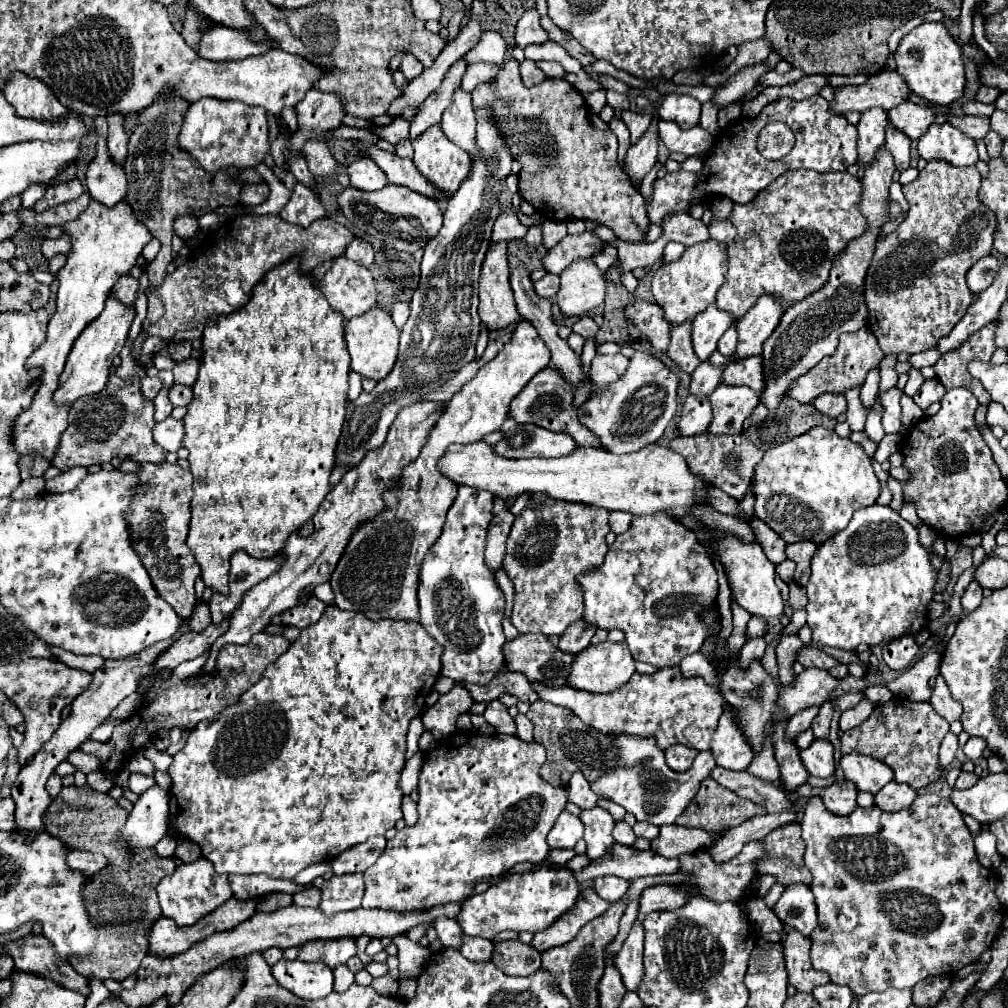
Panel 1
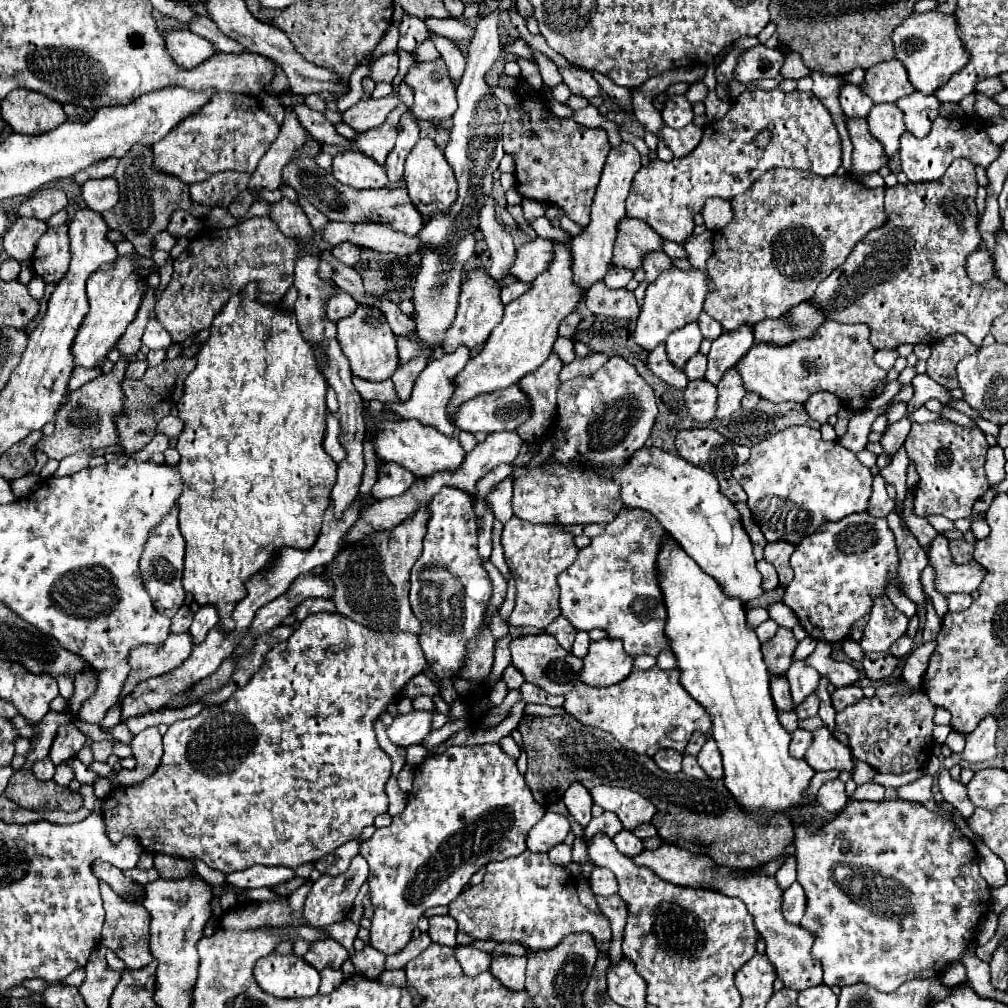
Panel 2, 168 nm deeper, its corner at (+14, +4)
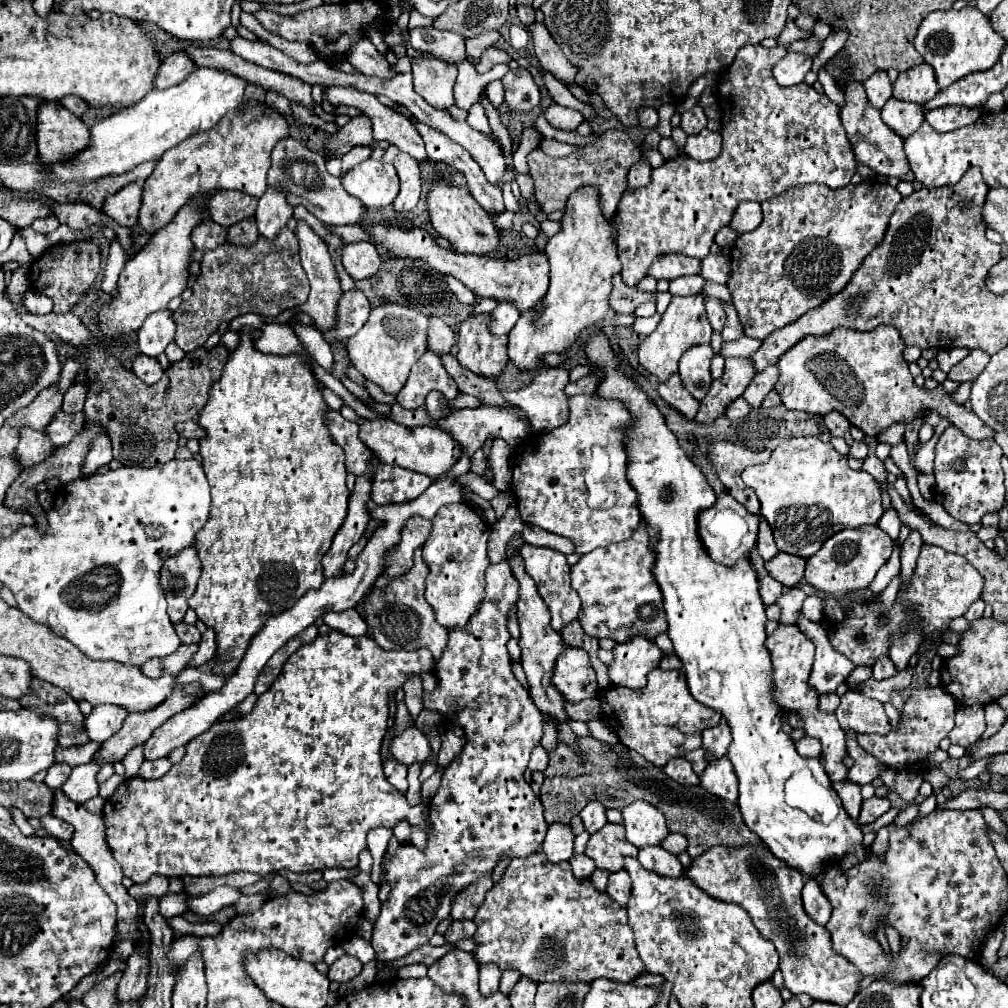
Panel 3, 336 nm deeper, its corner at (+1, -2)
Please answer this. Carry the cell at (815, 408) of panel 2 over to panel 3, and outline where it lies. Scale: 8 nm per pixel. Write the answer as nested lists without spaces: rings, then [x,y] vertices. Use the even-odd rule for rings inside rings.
[[[837,410],[825,414],[823,420],[825,420],[825,426],[831,430],[833,436],[843,436],[843,434],[849,430],[849,426],[851,426],[851,424],[847,422],[847,418],[845,418],[841,412],[837,412]]]

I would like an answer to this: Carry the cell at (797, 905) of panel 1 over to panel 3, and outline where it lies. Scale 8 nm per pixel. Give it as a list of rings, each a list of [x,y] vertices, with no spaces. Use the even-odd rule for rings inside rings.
[[[809,880],[803,888],[803,906],[805,906],[805,912],[811,920],[815,920],[817,924],[825,926],[827,920],[831,918],[831,904],[827,900],[827,896],[823,896],[821,888],[819,888],[819,882],[815,880]]]

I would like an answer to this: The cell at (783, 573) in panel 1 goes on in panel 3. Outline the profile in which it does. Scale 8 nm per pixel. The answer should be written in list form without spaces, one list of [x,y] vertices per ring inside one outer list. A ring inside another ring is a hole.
[[[765,576],[763,580],[761,580],[761,586],[759,586],[759,594],[761,594],[761,598],[763,598],[763,604],[765,606],[769,606],[769,604],[775,604],[775,600],[783,594],[783,584],[779,582],[779,580],[775,580],[773,576]]]

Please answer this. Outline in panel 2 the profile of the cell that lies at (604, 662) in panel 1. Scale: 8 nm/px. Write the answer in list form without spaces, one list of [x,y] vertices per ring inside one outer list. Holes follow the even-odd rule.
[[[602,638],[590,644],[590,650],[584,658],[584,668],[580,680],[588,686],[612,686],[628,678],[634,668],[634,658],[630,658],[622,642],[612,638]]]

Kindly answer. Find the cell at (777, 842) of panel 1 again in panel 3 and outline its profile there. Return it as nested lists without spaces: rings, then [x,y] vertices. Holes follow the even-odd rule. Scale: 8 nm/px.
[[[593,736],[577,738],[579,750],[573,750],[565,742],[557,742],[553,752],[549,752],[549,762],[545,768],[545,780],[541,784],[541,800],[545,808],[545,820],[549,824],[563,822],[569,824],[571,816],[579,814],[587,800],[601,800],[605,808],[621,810],[623,804],[633,800],[645,800],[659,808],[667,818],[667,828],[679,832],[687,838],[687,854],[691,858],[701,856],[701,852],[713,846],[759,846],[763,844],[741,818],[739,806],[727,802],[719,796],[707,794],[701,786],[683,786],[671,780],[661,768],[649,764],[635,750],[625,748],[625,744],[605,744]]]

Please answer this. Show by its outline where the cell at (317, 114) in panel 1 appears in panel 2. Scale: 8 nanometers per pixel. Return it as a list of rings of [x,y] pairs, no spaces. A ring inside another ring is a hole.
[[[286,108],[286,118],[280,128],[278,138],[260,160],[256,174],[250,176],[248,190],[256,194],[258,190],[276,190],[282,184],[282,168],[288,164],[292,154],[306,142],[306,128],[298,122],[296,114]]]

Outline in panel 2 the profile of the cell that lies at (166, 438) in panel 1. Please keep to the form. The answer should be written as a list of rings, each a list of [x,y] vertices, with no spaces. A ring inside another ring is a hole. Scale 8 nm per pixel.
[[[164,416],[160,422],[158,422],[158,432],[170,436],[170,438],[176,438],[180,432],[184,430],[184,422],[176,416]]]

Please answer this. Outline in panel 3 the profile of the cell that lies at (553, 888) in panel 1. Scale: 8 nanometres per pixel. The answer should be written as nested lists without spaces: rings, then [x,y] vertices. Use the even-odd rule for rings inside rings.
[[[535,852],[535,856],[529,856],[527,860],[511,860],[503,878],[489,890],[485,902],[479,906],[473,922],[477,924],[473,956],[479,964],[495,962],[501,970],[515,968],[519,974],[529,976],[535,982],[555,982],[563,978],[583,982],[593,982],[595,978],[631,982],[645,972],[635,952],[633,932],[627,924],[627,910],[615,904],[605,892],[595,890],[591,880],[575,878],[569,862],[553,864],[541,852]],[[547,948],[553,948],[559,954],[543,956],[543,950]]]

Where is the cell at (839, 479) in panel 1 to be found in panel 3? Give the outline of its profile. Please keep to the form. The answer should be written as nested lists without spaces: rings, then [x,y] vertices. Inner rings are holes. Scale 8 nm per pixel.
[[[815,436],[791,438],[779,444],[773,450],[769,462],[745,468],[741,478],[757,494],[761,502],[761,516],[769,522],[777,548],[787,554],[809,558],[835,532],[845,530],[845,528],[857,528],[863,524],[877,524],[877,520],[883,516],[881,488],[877,480],[865,470],[849,468],[847,456],[841,456],[839,452],[835,452],[835,448],[829,442],[821,442]]]

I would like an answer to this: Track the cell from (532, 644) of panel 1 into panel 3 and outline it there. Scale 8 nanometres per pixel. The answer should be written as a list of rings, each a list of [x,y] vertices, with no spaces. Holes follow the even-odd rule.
[[[567,646],[553,668],[553,678],[551,684],[569,700],[569,702],[579,702],[585,698],[597,696],[597,680],[595,680],[595,670],[589,664],[587,652],[579,648]]]

